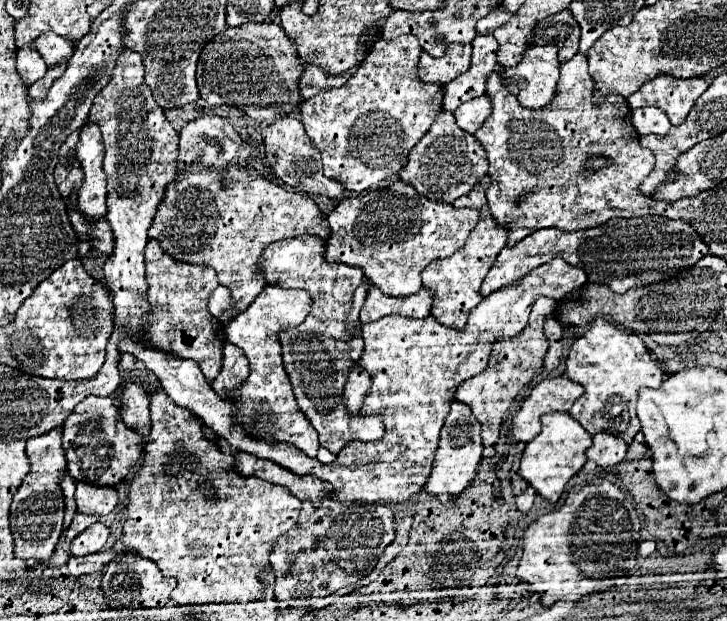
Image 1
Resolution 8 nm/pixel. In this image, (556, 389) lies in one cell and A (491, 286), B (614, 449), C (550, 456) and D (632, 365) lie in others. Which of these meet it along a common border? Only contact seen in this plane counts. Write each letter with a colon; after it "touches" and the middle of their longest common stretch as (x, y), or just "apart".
A: apart
B: apart
C: touches (540, 424)
D: touches (580, 385)

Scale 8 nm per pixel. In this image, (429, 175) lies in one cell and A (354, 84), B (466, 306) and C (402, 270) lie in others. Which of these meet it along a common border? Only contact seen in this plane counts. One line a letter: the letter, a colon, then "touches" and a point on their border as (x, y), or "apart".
A: touches (418, 141)
B: touches (467, 193)
C: touches (421, 193)

